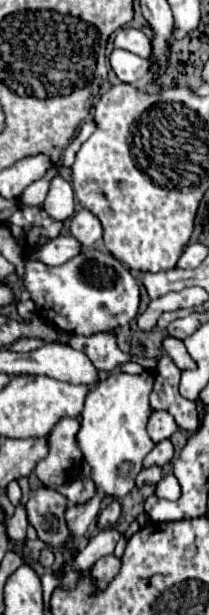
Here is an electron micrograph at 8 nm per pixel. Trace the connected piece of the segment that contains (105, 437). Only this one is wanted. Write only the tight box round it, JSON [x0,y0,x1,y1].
[75,370,155,498]

